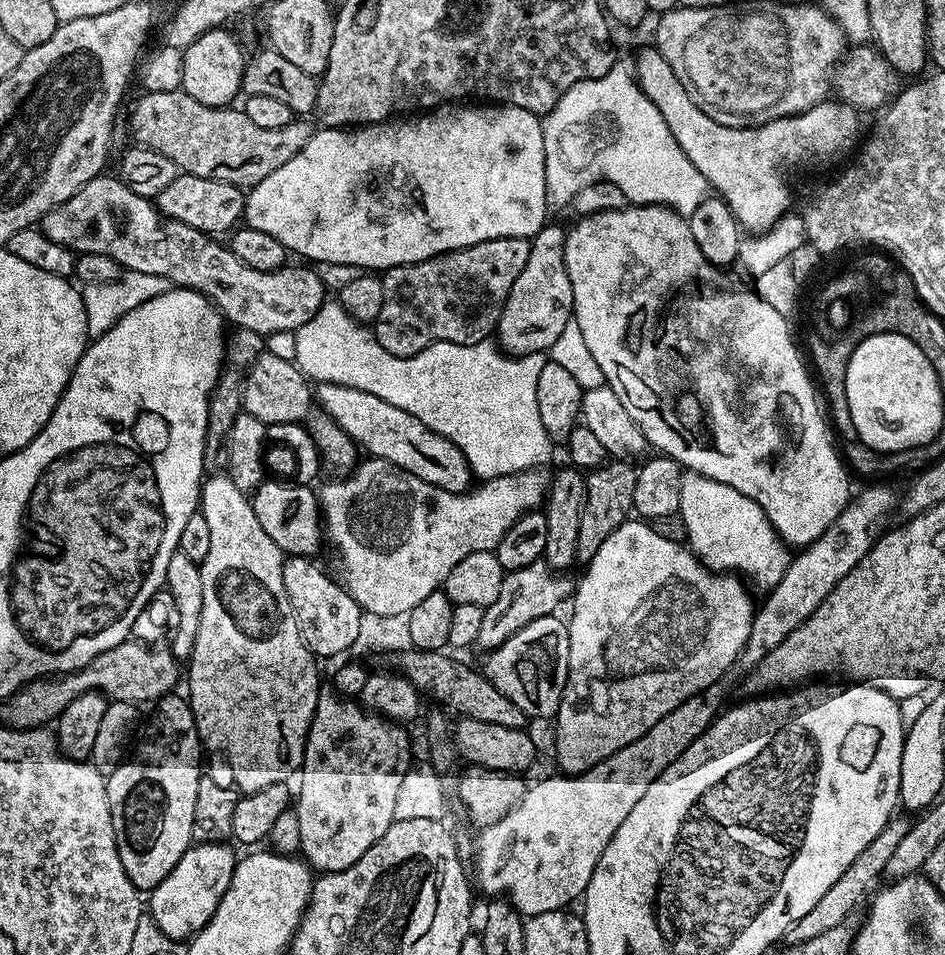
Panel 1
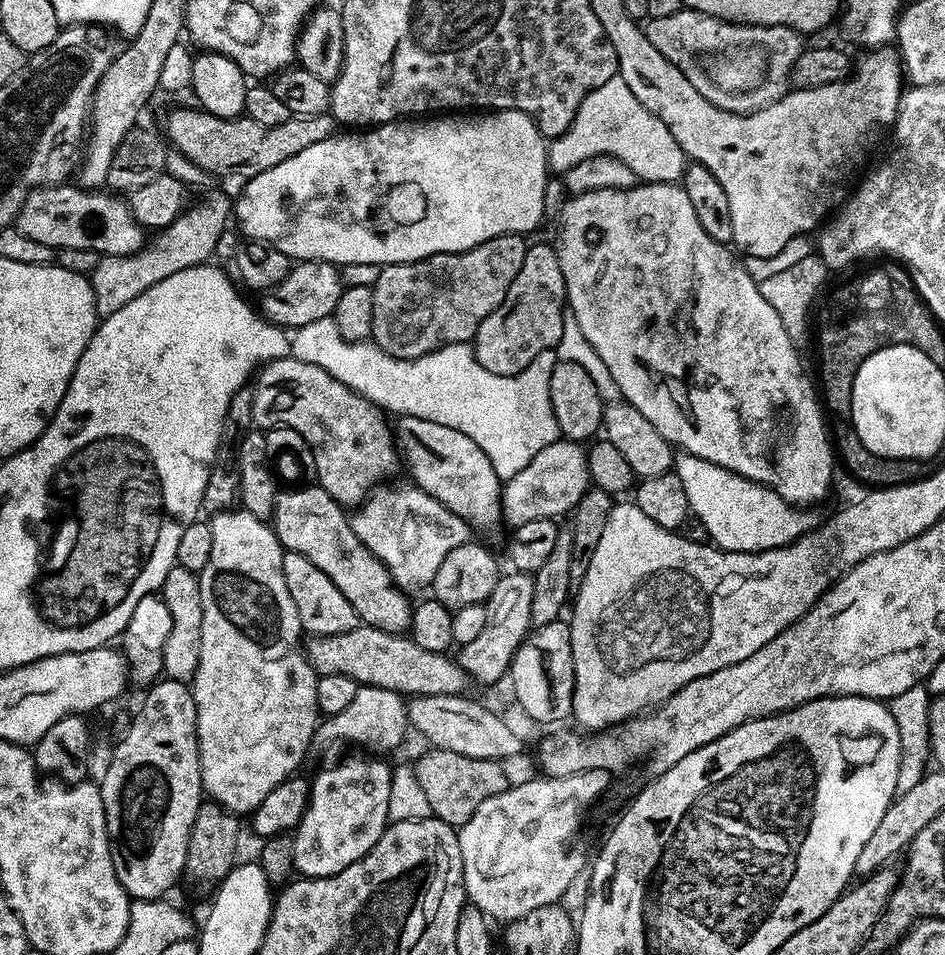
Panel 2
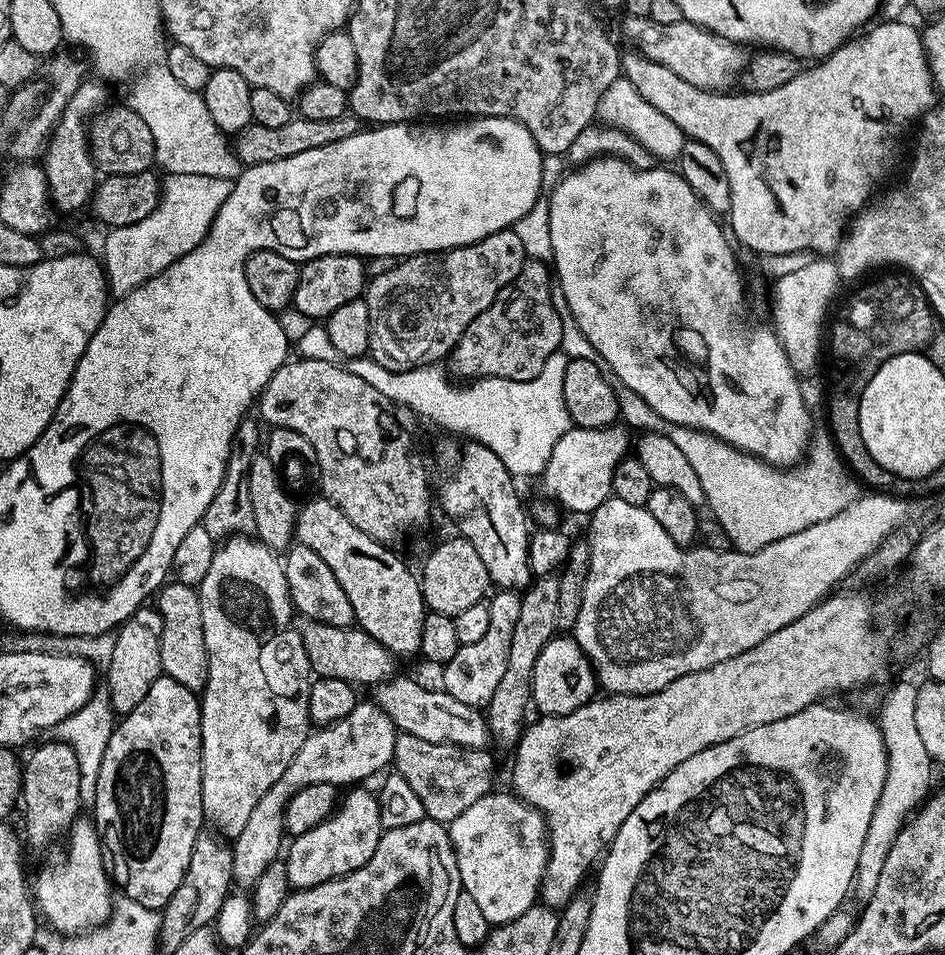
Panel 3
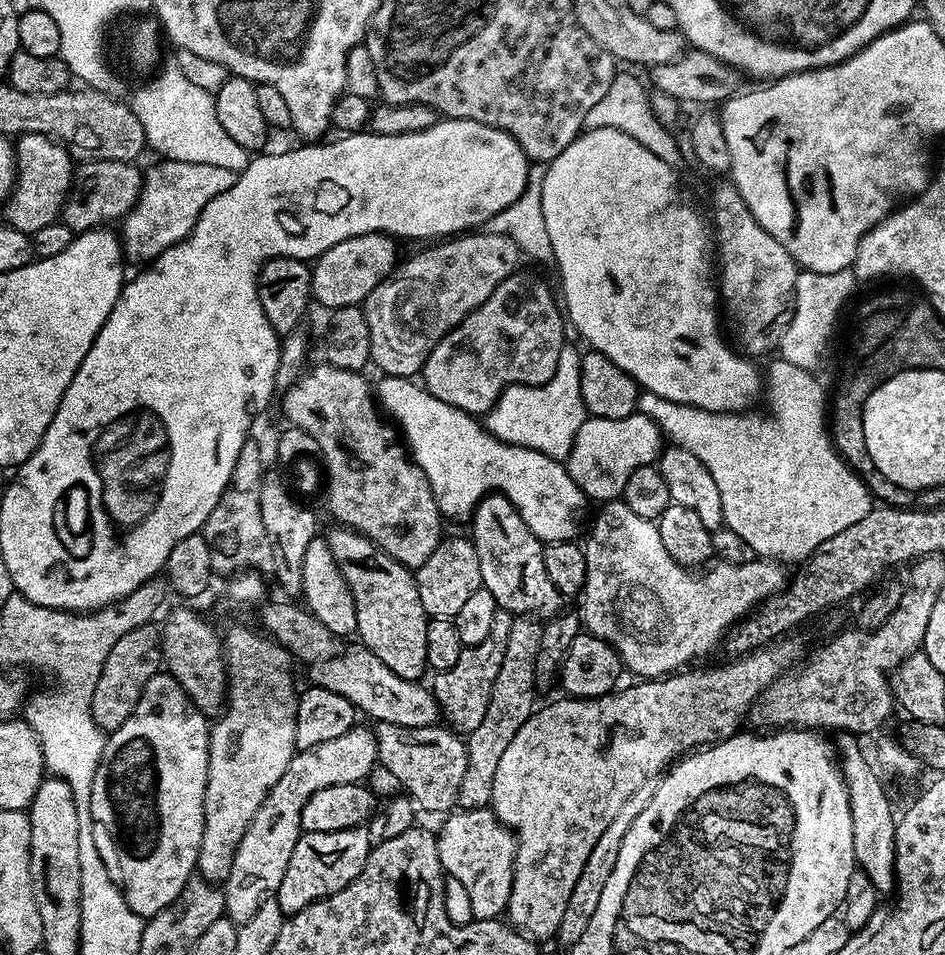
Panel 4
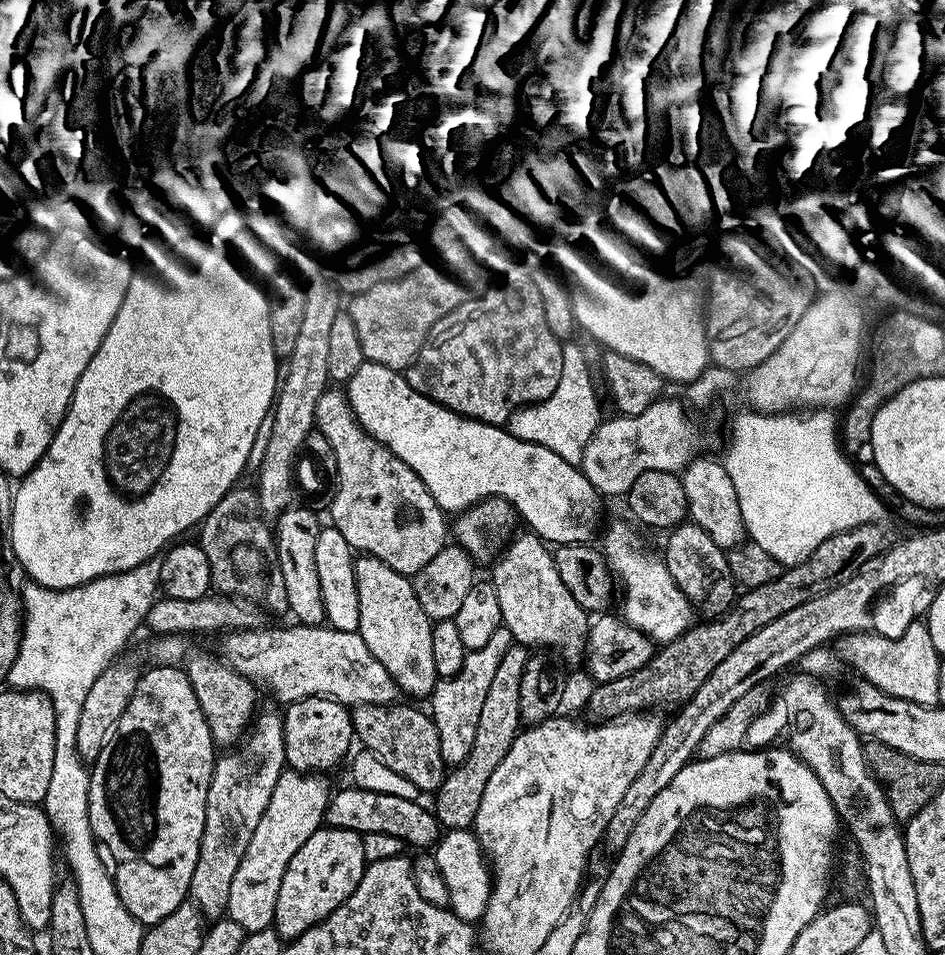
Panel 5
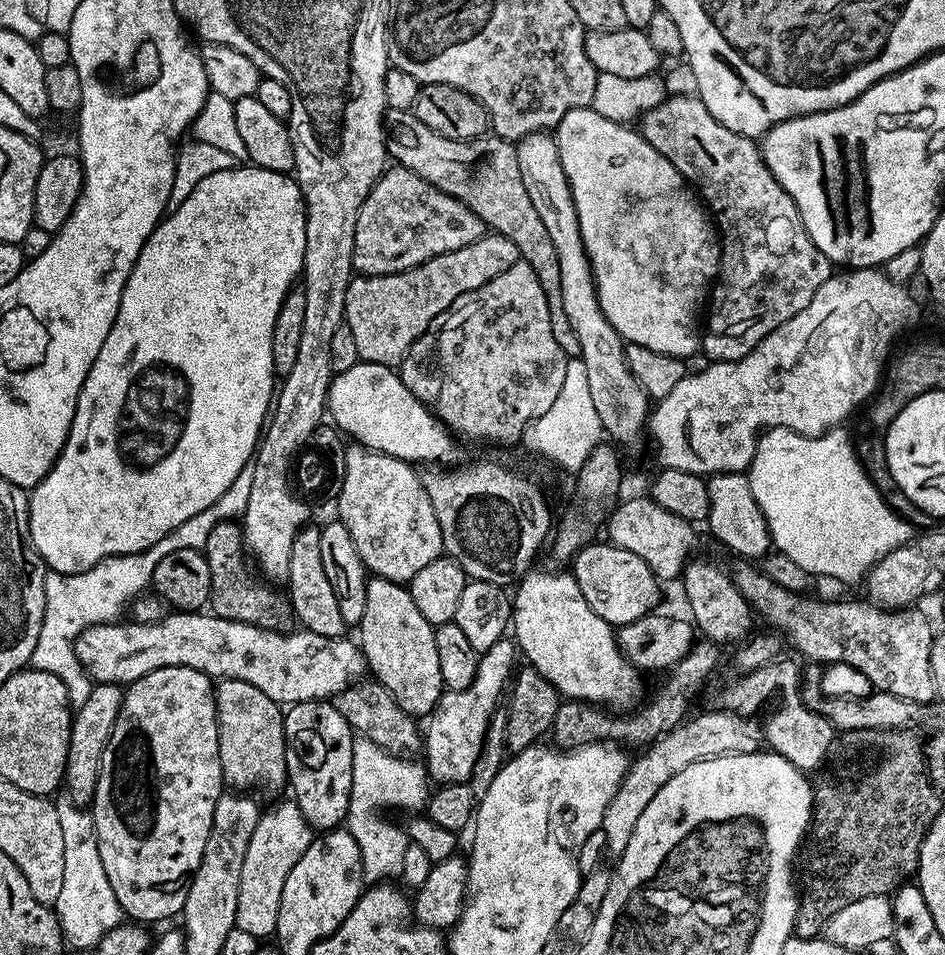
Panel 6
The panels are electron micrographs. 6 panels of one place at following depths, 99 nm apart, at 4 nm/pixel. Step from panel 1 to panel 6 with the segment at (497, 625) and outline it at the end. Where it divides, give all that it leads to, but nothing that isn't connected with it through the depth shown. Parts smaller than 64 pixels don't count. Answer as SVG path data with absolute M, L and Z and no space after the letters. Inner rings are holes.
M505 638L494 642L490 650L480 653L478 672L474 674L474 682L470 682L466 690L441 692L436 709L427 717L428 728L426 724L422 732L422 764L427 775L437 785L457 784L470 778L474 762L478 762L482 754L484 735L490 726L492 715L501 707L502 697L517 667L516 656L518 660L515 639Z

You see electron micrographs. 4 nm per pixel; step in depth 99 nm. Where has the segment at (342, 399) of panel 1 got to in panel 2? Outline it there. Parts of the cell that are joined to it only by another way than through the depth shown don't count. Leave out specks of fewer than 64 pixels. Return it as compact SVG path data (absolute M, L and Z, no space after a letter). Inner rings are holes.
M413 416L399 417L394 424L394 435L403 467L412 475L409 476L411 483L430 494L430 498L442 502L446 510L458 514L469 529L501 527L502 481L478 442L466 438L466 434L454 430L454 426L441 426L438 422L426 422L426 418Z

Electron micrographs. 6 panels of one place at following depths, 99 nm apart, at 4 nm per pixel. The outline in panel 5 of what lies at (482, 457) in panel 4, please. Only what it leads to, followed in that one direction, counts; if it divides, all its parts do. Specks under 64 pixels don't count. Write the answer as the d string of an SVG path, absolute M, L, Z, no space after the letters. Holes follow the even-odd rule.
M365 362L358 374L354 374L354 378L348 381L346 391L348 404L361 426L398 458L402 458L402 462L406 462L406 466L410 466L410 470L414 470L418 478L422 478L436 500L436 505L445 514L459 514L482 500L499 496L516 508L523 523L525 520L528 523L525 525L549 545L586 544L595 541L595 536L597 539L598 529L601 527L602 497L577 465L566 462L566 458L554 454L554 450L538 446L534 442L526 442L509 432L507 427L460 416L454 410L418 394L418 390L410 386L407 375L381 364Z

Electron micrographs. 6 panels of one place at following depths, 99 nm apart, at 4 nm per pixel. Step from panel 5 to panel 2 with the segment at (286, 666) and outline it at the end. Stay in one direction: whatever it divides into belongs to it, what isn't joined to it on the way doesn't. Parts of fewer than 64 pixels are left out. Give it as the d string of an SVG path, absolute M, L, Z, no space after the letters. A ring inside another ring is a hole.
M413 696L407 701L408 722L434 748L454 750L466 758L486 758L508 762L520 752L520 736L500 716L495 716L484 704L463 696Z

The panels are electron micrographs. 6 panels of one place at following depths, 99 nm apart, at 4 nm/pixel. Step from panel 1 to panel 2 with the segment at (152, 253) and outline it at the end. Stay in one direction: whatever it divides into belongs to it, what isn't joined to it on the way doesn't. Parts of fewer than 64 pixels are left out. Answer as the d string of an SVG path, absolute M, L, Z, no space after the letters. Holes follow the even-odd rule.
M72 182L34 188L28 193L14 226L26 238L59 250L94 250L101 256L132 256L146 243L146 230L128 209L127 199L108 190L89 190ZM302 260L292 269L286 279L277 288L270 288L263 293L259 311L264 319L280 325L285 330L295 330L302 326L310 326L310 322L318 322L318 318L332 315L334 306L338 306L338 298L342 291L340 284L341 269L327 260Z

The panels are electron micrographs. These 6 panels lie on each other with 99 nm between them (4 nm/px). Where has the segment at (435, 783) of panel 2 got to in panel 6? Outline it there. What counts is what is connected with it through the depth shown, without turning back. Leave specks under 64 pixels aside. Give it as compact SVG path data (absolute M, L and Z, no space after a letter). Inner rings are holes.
M357 682L349 684L346 690L342 690L334 698L334 703L338 714L346 718L346 722L352 728L353 733L359 734L363 739L376 743L385 752L393 756L403 758L415 757L422 748L422 728L413 717L394 702L390 690L386 690L382 685L369 682Z

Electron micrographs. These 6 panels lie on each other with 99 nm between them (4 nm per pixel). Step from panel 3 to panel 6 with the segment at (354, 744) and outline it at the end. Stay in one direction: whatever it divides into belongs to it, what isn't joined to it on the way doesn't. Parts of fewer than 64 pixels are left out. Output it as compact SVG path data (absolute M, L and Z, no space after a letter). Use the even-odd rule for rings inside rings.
M288 798L281 804L265 811L260 817L254 834L250 837L250 846L246 849L246 858L242 862L240 881L238 882L238 910L236 927L254 934L257 938L275 937L278 926L278 906L282 903L282 886L286 886L286 877L294 870L294 862L306 854L310 842L314 839L314 829L308 825L298 806Z

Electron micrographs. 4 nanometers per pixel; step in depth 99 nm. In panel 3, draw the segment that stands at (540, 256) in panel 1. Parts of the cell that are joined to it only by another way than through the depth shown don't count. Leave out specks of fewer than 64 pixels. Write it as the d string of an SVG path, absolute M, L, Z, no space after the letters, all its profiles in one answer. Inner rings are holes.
M525 259L522 270L506 287L498 298L466 326L462 338L450 353L451 371L465 376L465 381L489 380L529 380L542 374L546 358L560 351L562 342L562 322L550 302L550 290L554 286L554 276L549 265L540 260Z

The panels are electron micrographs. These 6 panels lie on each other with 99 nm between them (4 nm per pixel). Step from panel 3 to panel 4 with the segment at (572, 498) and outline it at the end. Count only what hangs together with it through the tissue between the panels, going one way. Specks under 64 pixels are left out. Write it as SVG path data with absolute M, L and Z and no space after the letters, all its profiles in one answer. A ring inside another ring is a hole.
M638 410L626 418L588 416L574 438L566 467L570 478L583 490L589 501L611 502L623 497L626 478L630 478L638 466L657 463L662 451L660 440L660 427Z

